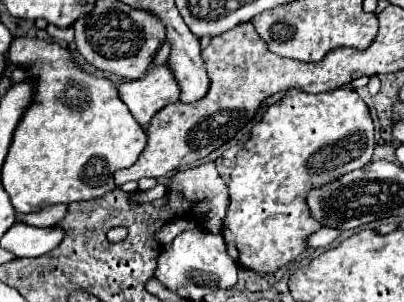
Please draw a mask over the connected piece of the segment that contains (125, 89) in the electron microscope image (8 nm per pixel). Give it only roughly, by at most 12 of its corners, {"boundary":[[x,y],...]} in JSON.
{"boundary":[[168,62],[120,84],[122,102],[144,128],[180,100]]}

